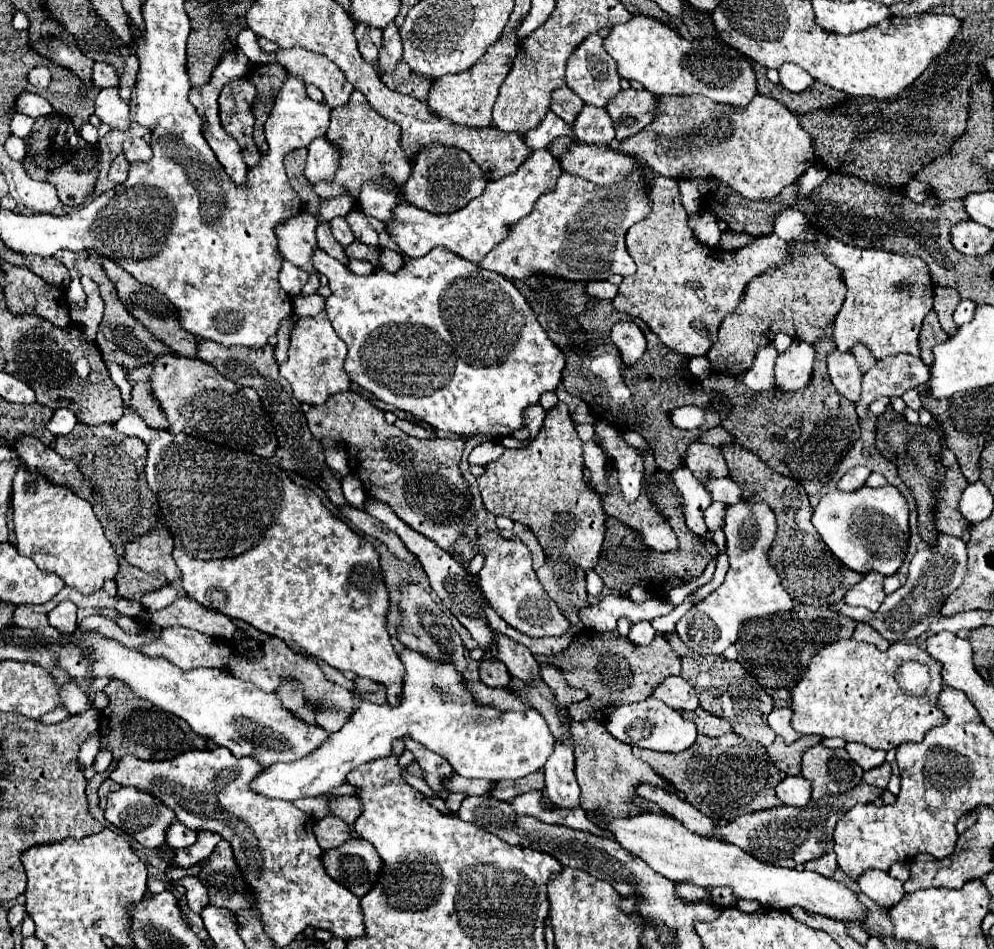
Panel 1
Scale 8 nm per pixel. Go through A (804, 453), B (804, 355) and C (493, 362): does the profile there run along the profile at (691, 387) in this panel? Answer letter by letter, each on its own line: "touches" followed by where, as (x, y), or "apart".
A: touches (706, 390)
B: apart
C: touches (541, 326)

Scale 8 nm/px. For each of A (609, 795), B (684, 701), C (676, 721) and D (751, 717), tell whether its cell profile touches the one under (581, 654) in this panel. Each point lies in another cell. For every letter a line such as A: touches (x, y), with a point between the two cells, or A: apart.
A: touches (586, 719)
B: touches (662, 681)
C: touches (629, 703)
D: touches (674, 652)

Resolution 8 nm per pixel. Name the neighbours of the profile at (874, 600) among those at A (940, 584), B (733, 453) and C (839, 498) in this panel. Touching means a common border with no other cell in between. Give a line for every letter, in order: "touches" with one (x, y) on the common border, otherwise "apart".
A: touches (864, 607)
B: touches (851, 586)
C: touches (876, 572)

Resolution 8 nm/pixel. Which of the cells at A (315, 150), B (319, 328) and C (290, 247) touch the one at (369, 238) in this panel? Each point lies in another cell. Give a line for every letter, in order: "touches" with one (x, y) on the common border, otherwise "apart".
A: apart
B: apart
C: apart

